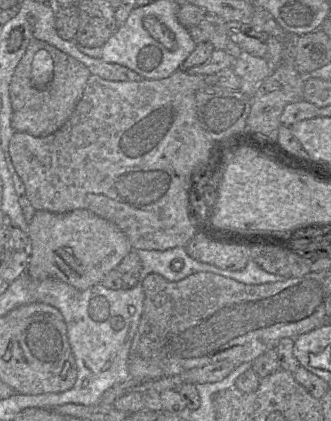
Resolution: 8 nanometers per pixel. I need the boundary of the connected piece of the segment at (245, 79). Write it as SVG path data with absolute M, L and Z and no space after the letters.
M242 51L235 60L233 70L240 78L240 91L253 97L260 84L270 75L273 67L265 57L257 57Z

